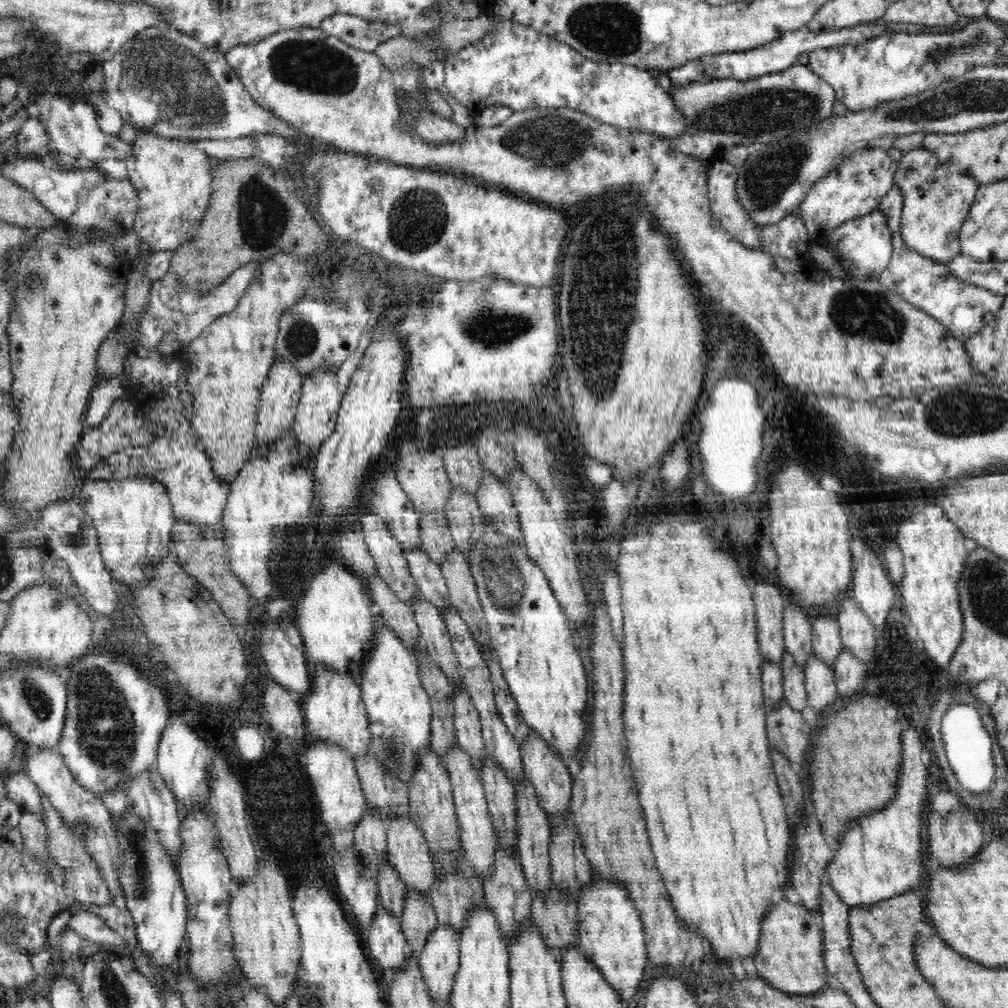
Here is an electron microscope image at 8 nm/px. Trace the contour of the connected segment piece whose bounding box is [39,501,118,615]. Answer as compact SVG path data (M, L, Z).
M56 501L41 510L39 522L49 538L49 552L65 560L89 606L104 615L114 612L118 606L118 594L112 586L112 575L104 565L96 527L88 520L85 510L74 501Z

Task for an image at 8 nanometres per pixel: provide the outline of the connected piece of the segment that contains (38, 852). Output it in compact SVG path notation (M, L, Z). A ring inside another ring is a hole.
M19 812L19 814L18 829L24 838L24 845L40 860L41 864L50 868L54 882L58 885L63 884L64 871L56 866L54 859L48 855L47 828L41 814L34 812Z

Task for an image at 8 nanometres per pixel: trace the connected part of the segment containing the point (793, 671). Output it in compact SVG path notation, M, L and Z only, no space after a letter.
M787 650L784 651L782 662L784 696L796 711L802 711L809 704L805 687L805 674L796 659Z

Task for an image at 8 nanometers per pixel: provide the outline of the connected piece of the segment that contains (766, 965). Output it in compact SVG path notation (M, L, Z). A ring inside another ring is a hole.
M786 899L774 904L763 916L753 962L758 975L770 986L794 995L809 995L824 990L824 986L832 981L825 967L823 952L823 928L819 912L812 912Z

